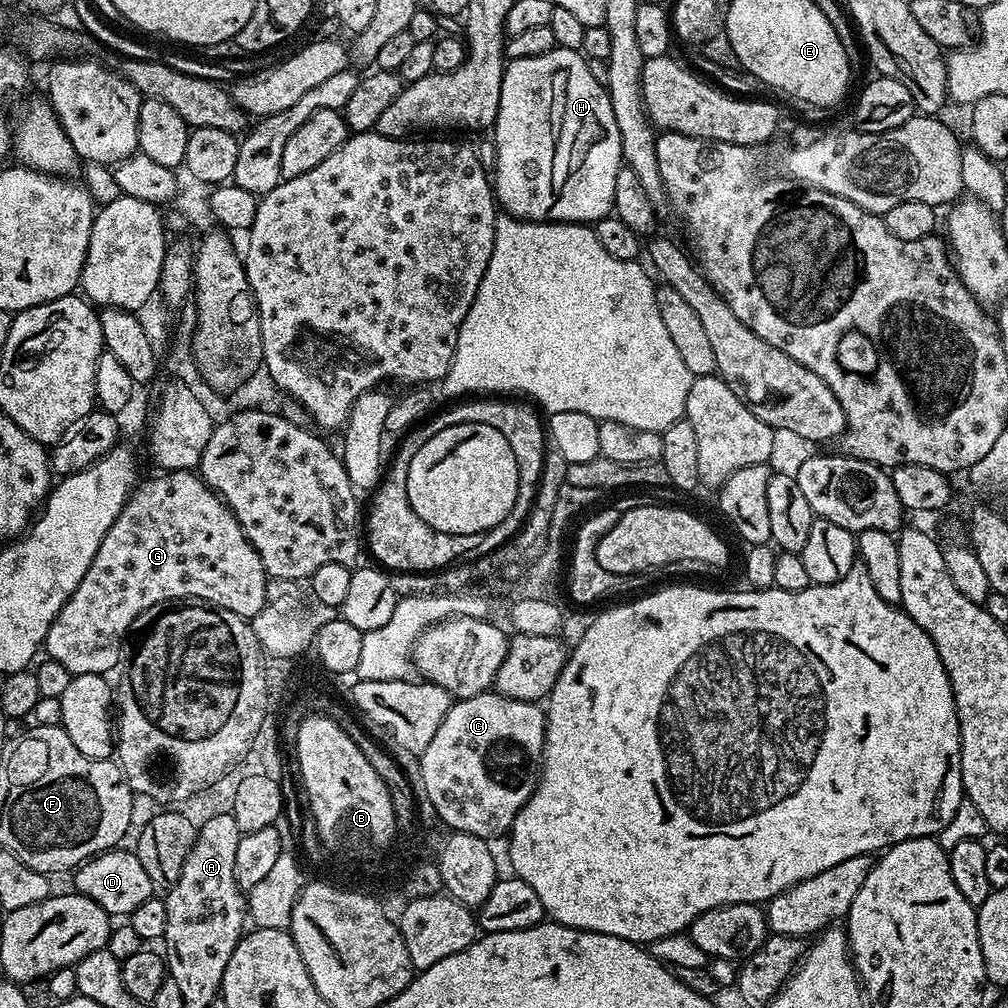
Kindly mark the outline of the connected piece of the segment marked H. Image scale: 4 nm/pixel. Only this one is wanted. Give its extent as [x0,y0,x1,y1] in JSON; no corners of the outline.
[494,46,624,224]

